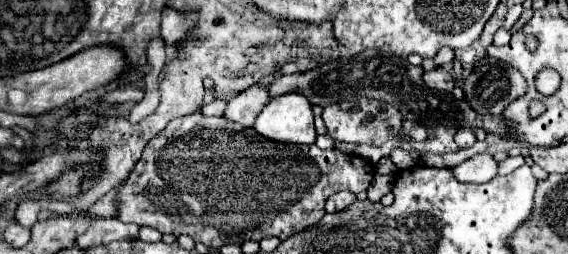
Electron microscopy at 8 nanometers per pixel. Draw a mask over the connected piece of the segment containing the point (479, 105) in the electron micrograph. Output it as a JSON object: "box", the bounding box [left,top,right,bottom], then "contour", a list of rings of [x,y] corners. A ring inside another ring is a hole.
{"box":[463,56,527,114],"contour":[[[485,56],[473,66],[473,72],[463,82],[463,92],[465,92],[467,102],[477,114],[501,114],[507,104],[515,102],[527,92],[527,82],[523,74],[519,74],[519,70],[515,70],[513,66]]]}

